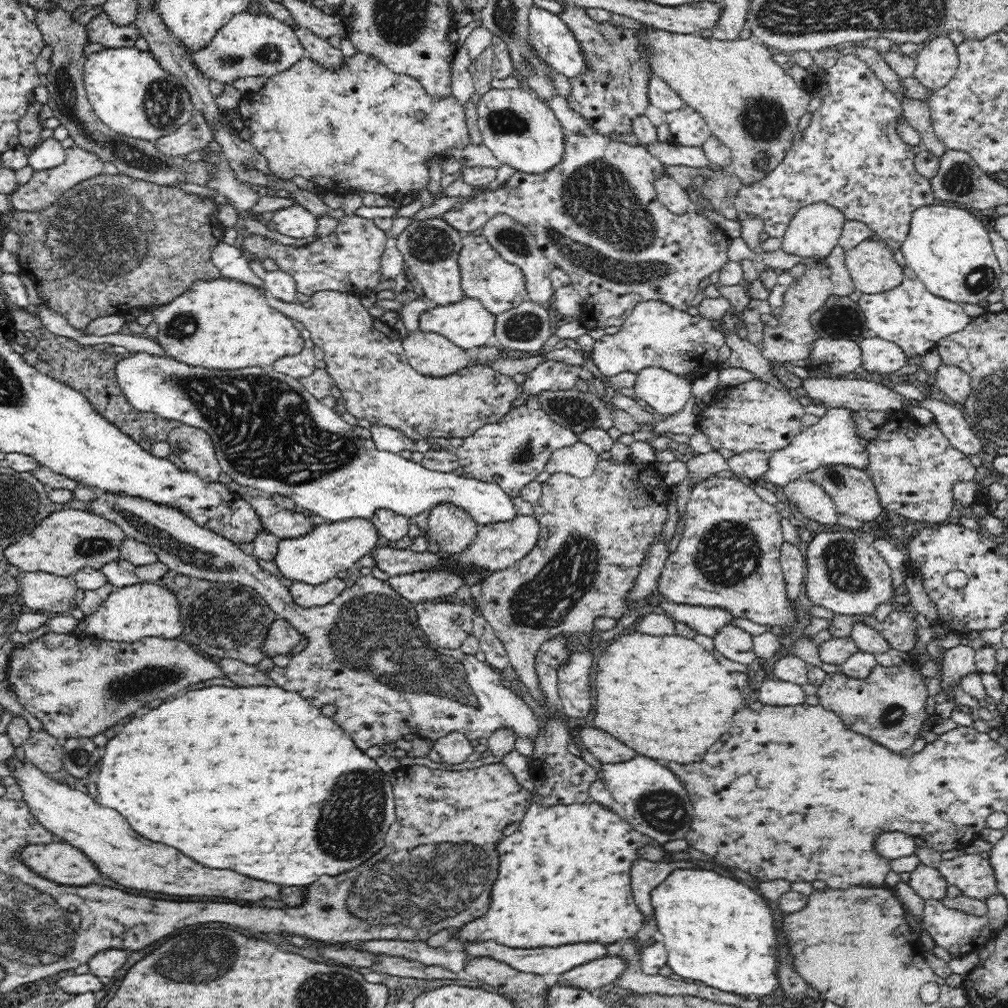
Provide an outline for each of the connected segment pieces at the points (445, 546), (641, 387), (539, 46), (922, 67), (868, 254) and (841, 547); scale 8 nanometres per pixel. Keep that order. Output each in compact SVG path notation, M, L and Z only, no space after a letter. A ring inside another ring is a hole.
M450 502L436 503L428 516L429 538L450 555L464 553L472 545L478 528L465 509Z
M658 367L640 370L634 398L655 410L658 418L680 414L693 399L690 375L680 375Z
M534 6L530 9L528 23L530 23L531 44L535 47L537 54L549 63L549 66L570 79L580 79L583 75L589 74L589 58L560 15Z
M946 34L926 43L915 60L916 68L912 77L932 93L948 84L959 64L956 47L946 38Z
M870 239L845 251L845 265L854 279L856 290L878 294L898 288L904 270L894 259L893 251L884 241Z
M827 529L803 551L807 561L808 597L816 605L840 615L870 615L878 606L895 602L896 592L888 562L854 529Z

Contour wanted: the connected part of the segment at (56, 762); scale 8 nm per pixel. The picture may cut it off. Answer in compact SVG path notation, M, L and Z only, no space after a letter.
M44 730L41 732L32 732L31 738L24 742L23 749L25 750L25 756L31 764L36 768L44 771L45 773L58 772L63 768L63 745L61 741L54 739Z

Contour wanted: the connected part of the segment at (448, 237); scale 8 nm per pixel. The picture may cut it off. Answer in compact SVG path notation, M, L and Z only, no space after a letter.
M435 217L410 223L393 241L403 254L406 267L420 281L424 299L432 301L434 305L458 304L466 297L461 287L461 274L457 263L462 246L461 238L460 232Z

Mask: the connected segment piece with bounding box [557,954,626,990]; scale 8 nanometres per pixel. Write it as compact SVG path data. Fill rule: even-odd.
M620 955L602 957L577 966L560 975L558 984L599 989L613 983L626 970L625 959ZM566 981L566 984L563 982Z

